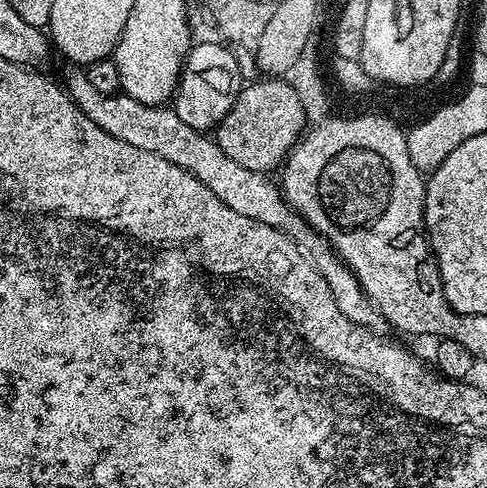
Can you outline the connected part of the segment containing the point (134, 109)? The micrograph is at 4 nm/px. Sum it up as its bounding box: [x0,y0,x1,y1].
[65,65,384,333]

